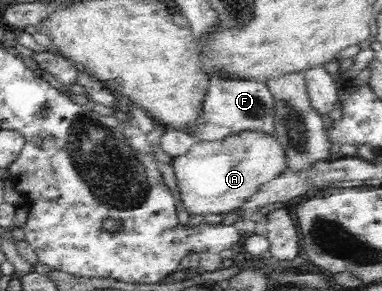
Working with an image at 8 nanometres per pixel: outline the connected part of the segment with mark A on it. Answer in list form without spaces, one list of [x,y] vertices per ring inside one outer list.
[[[244,130],[222,139],[200,140],[184,155],[173,158],[180,200],[189,215],[227,214],[242,208],[262,185],[288,170],[286,147],[278,134]]]

